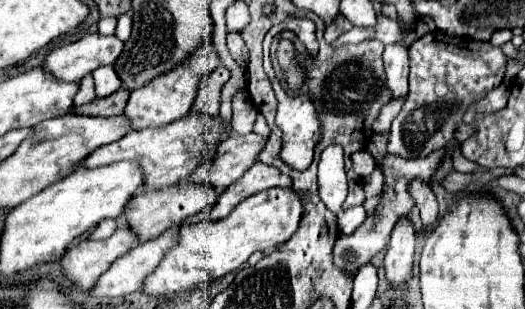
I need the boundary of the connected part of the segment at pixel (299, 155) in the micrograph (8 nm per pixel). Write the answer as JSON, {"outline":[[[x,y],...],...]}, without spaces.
{"outline":[[[266,37],[264,41],[264,71],[266,75],[270,77],[270,81],[278,102],[276,113],[276,125],[280,127],[282,131],[282,153],[280,157],[292,165],[294,169],[308,169],[308,165],[312,163],[312,149],[314,145],[318,143],[320,139],[320,127],[318,127],[318,117],[316,117],[316,109],[314,109],[314,103],[308,95],[294,95],[289,96],[284,93],[284,89],[280,84],[280,81],[275,77],[274,71],[272,71],[272,63],[270,63],[270,55],[268,55],[268,43],[270,43],[270,37]]]}

